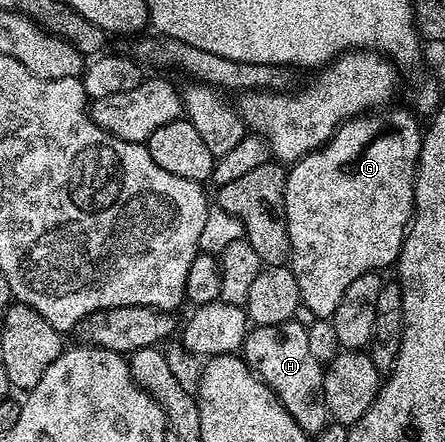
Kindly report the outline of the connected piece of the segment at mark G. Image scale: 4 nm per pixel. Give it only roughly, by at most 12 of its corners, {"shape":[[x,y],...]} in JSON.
{"shape":[[357,115],[285,177],[296,298],[392,268],[422,124]]}

